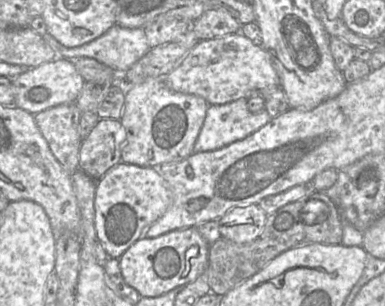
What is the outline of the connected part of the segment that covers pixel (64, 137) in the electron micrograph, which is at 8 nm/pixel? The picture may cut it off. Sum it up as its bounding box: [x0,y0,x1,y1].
[34,102,82,173]

